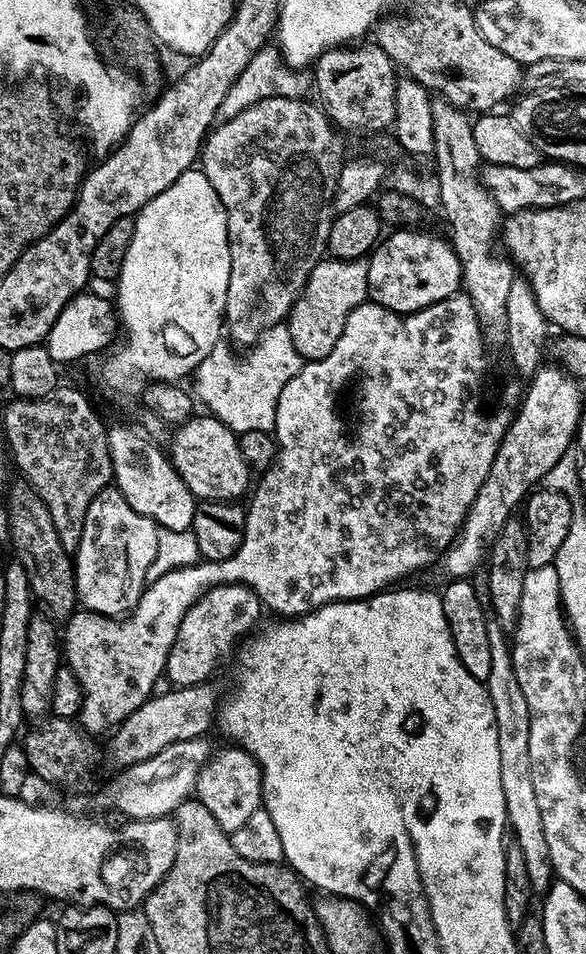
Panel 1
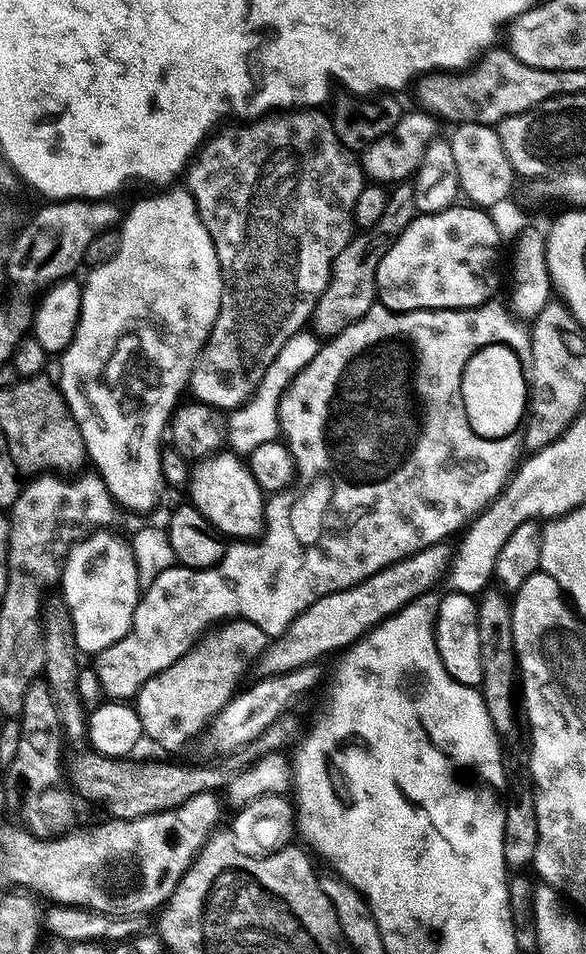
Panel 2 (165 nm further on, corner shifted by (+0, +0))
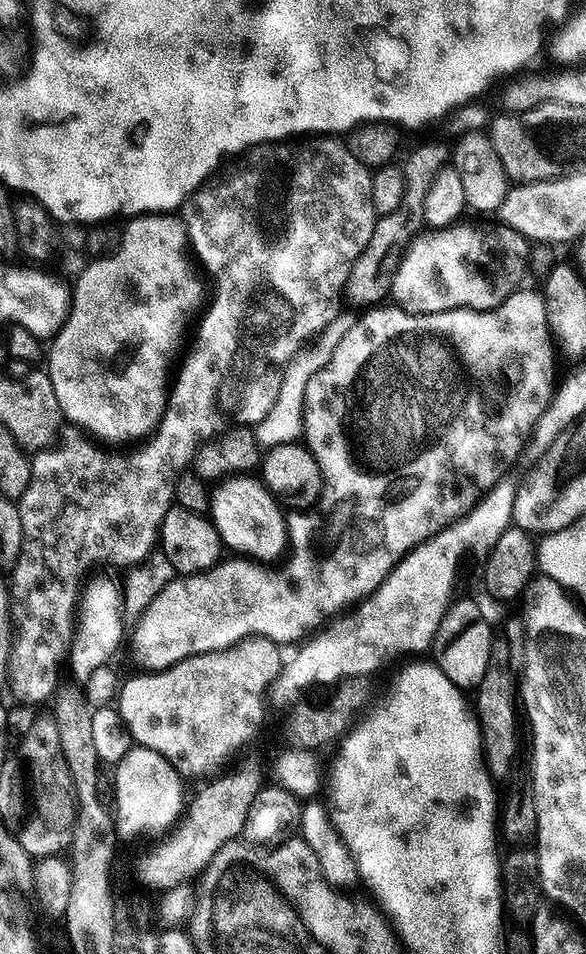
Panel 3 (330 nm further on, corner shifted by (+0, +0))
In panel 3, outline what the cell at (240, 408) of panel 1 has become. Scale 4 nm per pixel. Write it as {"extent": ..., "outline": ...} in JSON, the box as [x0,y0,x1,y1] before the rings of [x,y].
{"extent":[254,314,353,450],"outline":[[[346,314],[336,315],[334,320],[330,322],[330,326],[326,326],[324,332],[321,332],[315,340],[301,347],[296,355],[288,361],[282,372],[284,373],[284,380],[279,381],[280,390],[274,404],[274,410],[270,410],[270,414],[266,414],[266,418],[262,418],[262,422],[254,425],[256,442],[261,449],[267,450],[278,446],[276,440],[283,440],[285,444],[291,444],[288,436],[292,436],[292,432],[298,432],[296,428],[303,433],[306,386],[310,382],[310,378],[314,378],[314,374],[318,374],[318,370],[322,370],[330,362],[334,350],[340,345],[342,338],[346,338],[346,334],[352,328],[353,323],[353,317],[350,318]]]}

